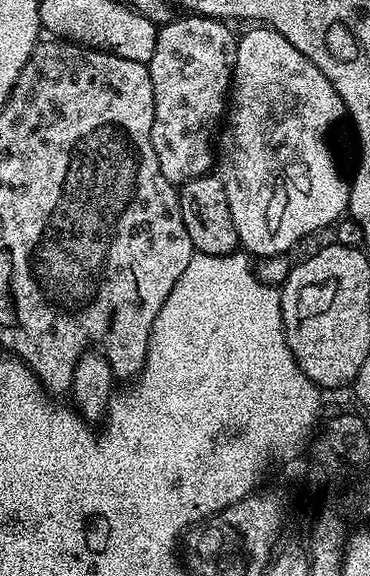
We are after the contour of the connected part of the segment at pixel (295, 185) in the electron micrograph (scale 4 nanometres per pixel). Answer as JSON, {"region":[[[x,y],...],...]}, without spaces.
{"region":[[[267,26],[249,28],[252,29],[236,41],[236,65],[232,71],[230,103],[227,105],[226,119],[223,121],[222,131],[218,136],[218,168],[220,164],[218,175],[220,181],[226,186],[226,202],[230,202],[230,218],[234,218],[234,226],[238,230],[238,238],[243,251],[253,257],[263,258],[289,253],[288,250],[299,240],[304,240],[307,236],[322,231],[323,228],[331,229],[336,221],[348,212],[350,184],[346,176],[340,173],[340,168],[336,165],[336,156],[332,153],[332,131],[339,126],[340,119],[342,121],[345,119],[346,113],[338,90],[334,90],[326,74],[322,74],[322,70],[318,70],[314,62],[310,62],[297,48],[290,46],[290,42],[286,42],[286,38],[282,38],[282,34],[278,34],[273,28]]]}

